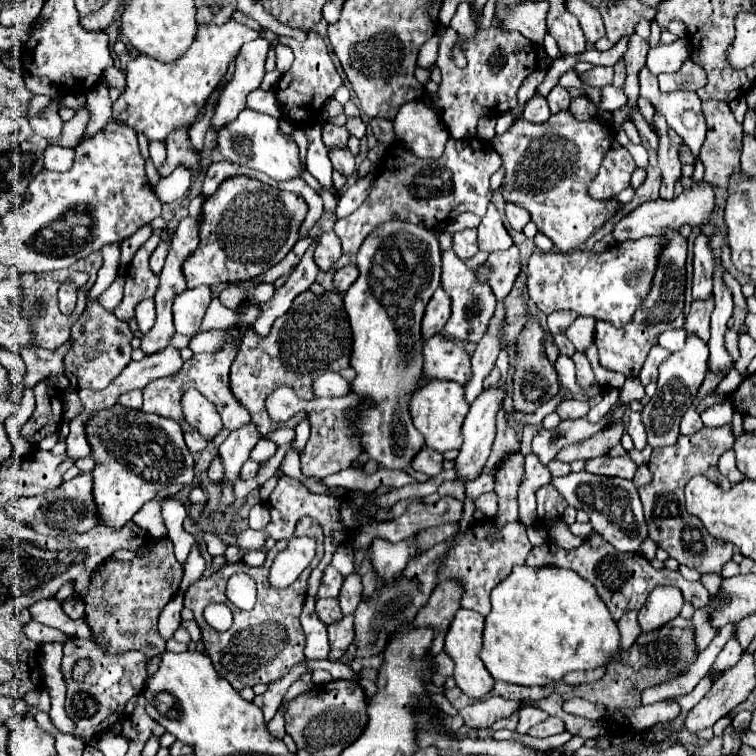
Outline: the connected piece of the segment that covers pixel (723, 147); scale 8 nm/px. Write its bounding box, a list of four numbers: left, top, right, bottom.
[700,100,742,188]

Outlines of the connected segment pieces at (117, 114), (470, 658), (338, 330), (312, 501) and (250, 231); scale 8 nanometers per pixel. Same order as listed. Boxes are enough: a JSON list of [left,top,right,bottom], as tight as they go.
[[112,20,260,142],[444,608,494,700],[230,290,352,438],[235,476,360,586],[182,176,308,288]]

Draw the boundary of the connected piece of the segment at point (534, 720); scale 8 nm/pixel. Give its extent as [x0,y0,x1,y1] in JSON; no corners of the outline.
[515,707,549,734]

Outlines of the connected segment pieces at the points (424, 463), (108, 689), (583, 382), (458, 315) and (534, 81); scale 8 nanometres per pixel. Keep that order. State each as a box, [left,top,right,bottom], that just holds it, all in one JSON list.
[[412,448,442,476],[62,638,146,740],[572,352,600,398],[442,250,496,344],[517,69,546,109]]

